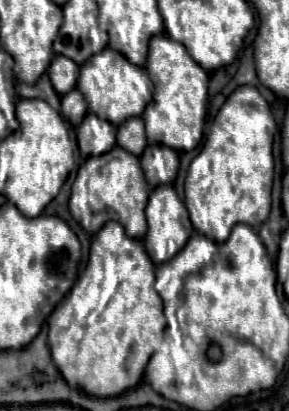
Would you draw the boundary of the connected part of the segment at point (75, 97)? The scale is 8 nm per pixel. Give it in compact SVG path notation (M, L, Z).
M74 88L66 96L62 96L62 116L72 124L78 126L86 116L86 102L84 96Z

